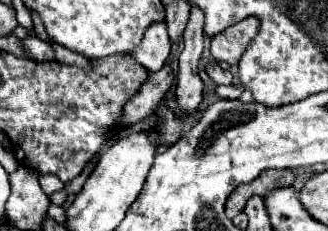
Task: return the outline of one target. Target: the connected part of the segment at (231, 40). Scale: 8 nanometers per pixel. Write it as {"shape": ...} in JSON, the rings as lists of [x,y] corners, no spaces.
{"shape":[[[245,18],[243,22],[227,28],[225,32],[221,32],[221,34],[217,34],[217,36],[211,38],[211,56],[213,56],[217,62],[223,60],[223,62],[227,62],[227,64],[231,64],[231,66],[237,64],[239,58],[241,58],[241,54],[243,54],[245,48],[249,46],[249,42],[251,42],[253,36],[257,34],[257,30],[259,30],[259,20],[257,20],[257,18]]]}

